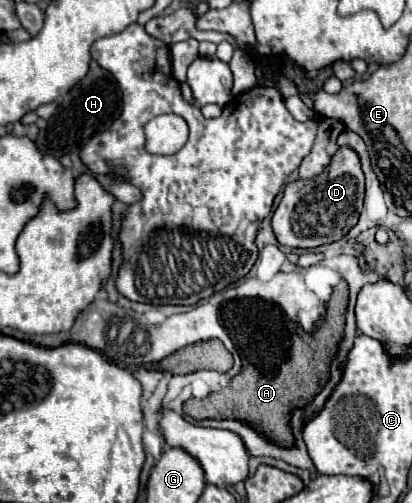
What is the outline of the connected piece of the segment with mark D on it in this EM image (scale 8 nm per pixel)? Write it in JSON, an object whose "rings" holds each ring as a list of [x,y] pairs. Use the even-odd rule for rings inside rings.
{"rings":[[[340,147],[338,153],[332,157],[330,165],[318,177],[298,179],[286,185],[284,197],[272,217],[274,235],[278,243],[288,245],[288,247],[318,247],[324,243],[338,241],[356,225],[360,209],[362,209],[362,201],[364,201],[364,173],[360,167],[360,157],[350,147]]]}

